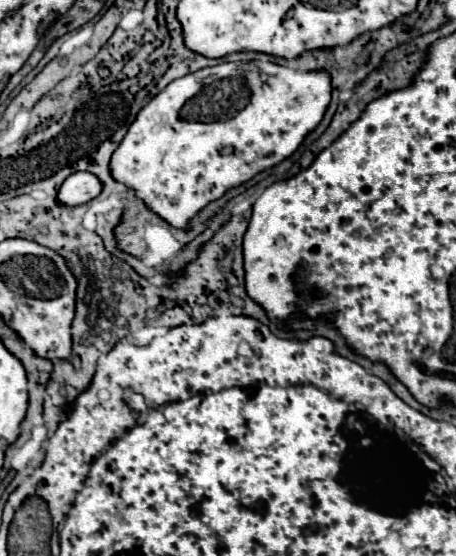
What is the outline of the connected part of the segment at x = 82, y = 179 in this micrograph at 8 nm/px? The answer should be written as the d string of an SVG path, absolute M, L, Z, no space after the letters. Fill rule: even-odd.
M77 172L77 174L71 174L63 182L57 198L65 206L79 206L79 204L85 204L85 202L93 200L95 196L99 196L99 192L101 192L101 182L97 182L97 178L93 178L93 174Z

